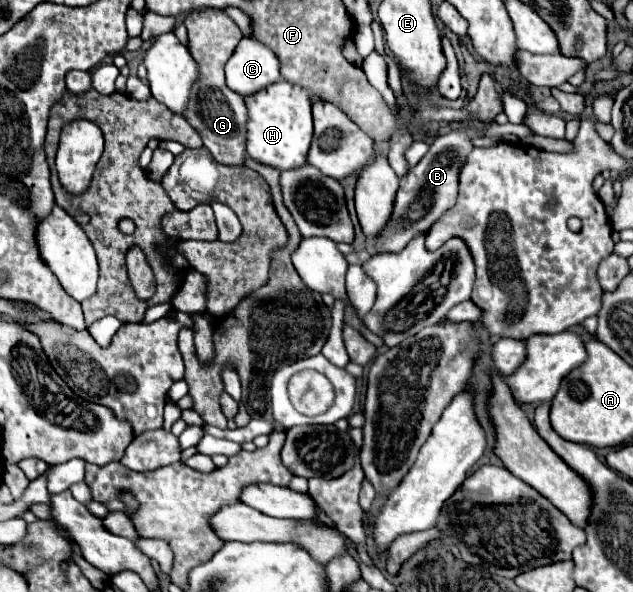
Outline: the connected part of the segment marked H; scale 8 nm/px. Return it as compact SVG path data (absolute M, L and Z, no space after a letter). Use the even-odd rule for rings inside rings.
M278 80L264 92L258 92L246 100L248 106L248 156L260 164L284 170L302 168L312 142L312 114L310 114L310 94L308 90L294 86L286 80Z

